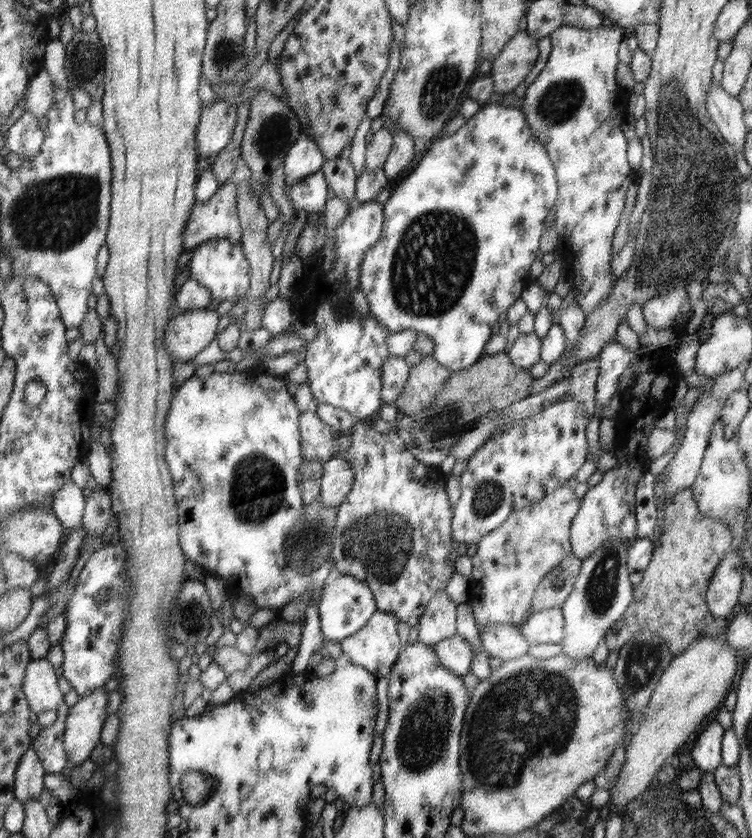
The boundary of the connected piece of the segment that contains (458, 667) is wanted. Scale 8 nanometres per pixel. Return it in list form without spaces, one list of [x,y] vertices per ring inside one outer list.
[[[461,634],[445,638],[433,646],[438,660],[450,672],[464,676],[470,672],[473,659],[472,645]]]

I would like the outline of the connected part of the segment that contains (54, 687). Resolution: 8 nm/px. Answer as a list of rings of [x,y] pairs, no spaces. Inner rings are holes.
[[[44,658],[32,659],[28,664],[24,688],[32,712],[57,711],[63,702],[64,693],[60,690],[55,671]]]

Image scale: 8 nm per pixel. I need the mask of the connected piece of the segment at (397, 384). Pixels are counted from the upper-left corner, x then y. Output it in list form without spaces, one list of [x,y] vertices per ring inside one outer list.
[[[390,356],[383,367],[383,403],[392,405],[399,399],[408,384],[411,364],[404,357]]]

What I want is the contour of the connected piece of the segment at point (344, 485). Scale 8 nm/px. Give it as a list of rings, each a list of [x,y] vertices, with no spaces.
[[[336,455],[323,464],[318,501],[331,507],[342,504],[352,488],[353,480],[354,473],[350,464]]]

